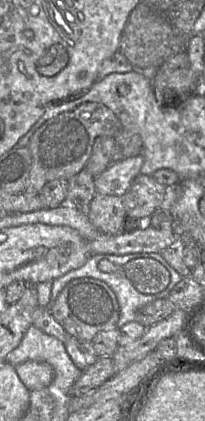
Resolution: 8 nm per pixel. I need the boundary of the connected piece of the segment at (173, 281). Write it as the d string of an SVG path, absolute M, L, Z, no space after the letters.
M131 253L126 255L97 254L90 255L79 268L73 269L53 281L35 285L38 305L50 309L62 289L75 278L92 277L105 282L115 293L120 307L117 327L135 321L136 312L144 305L156 299L167 298L173 287L183 278L160 253Z

